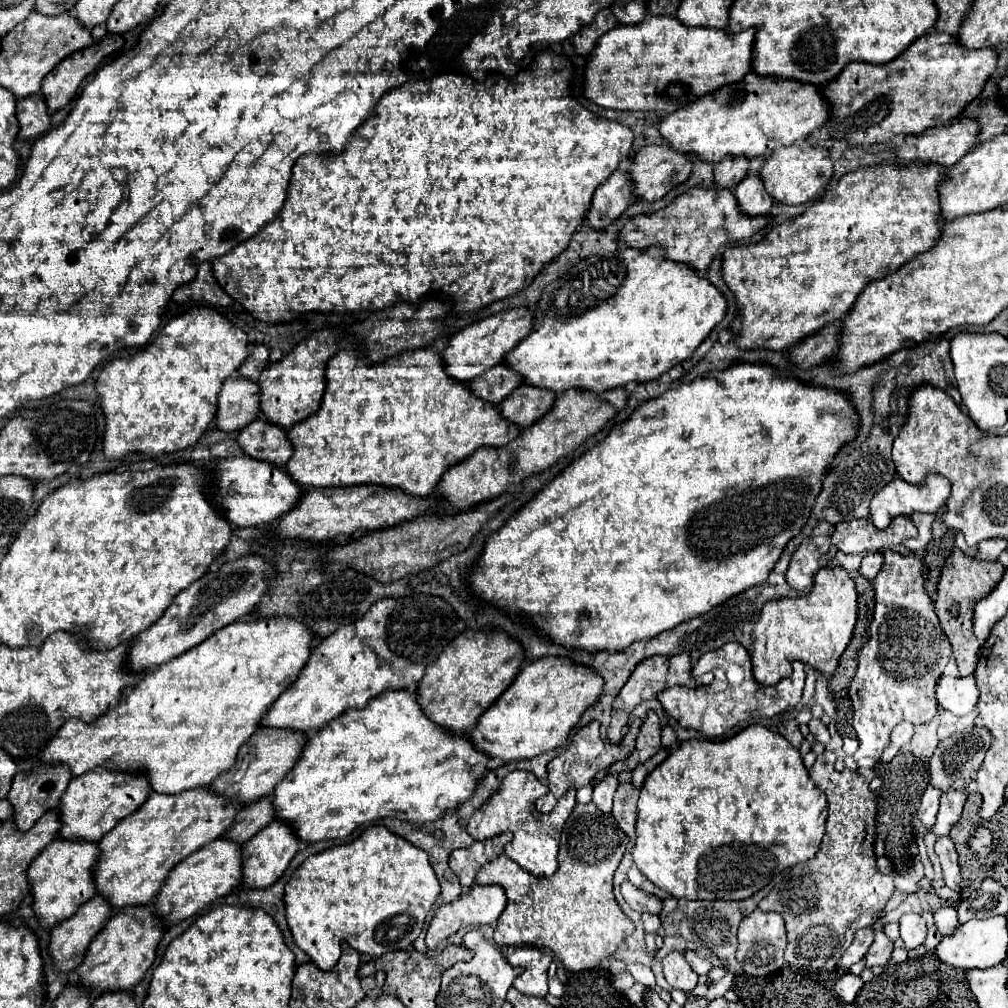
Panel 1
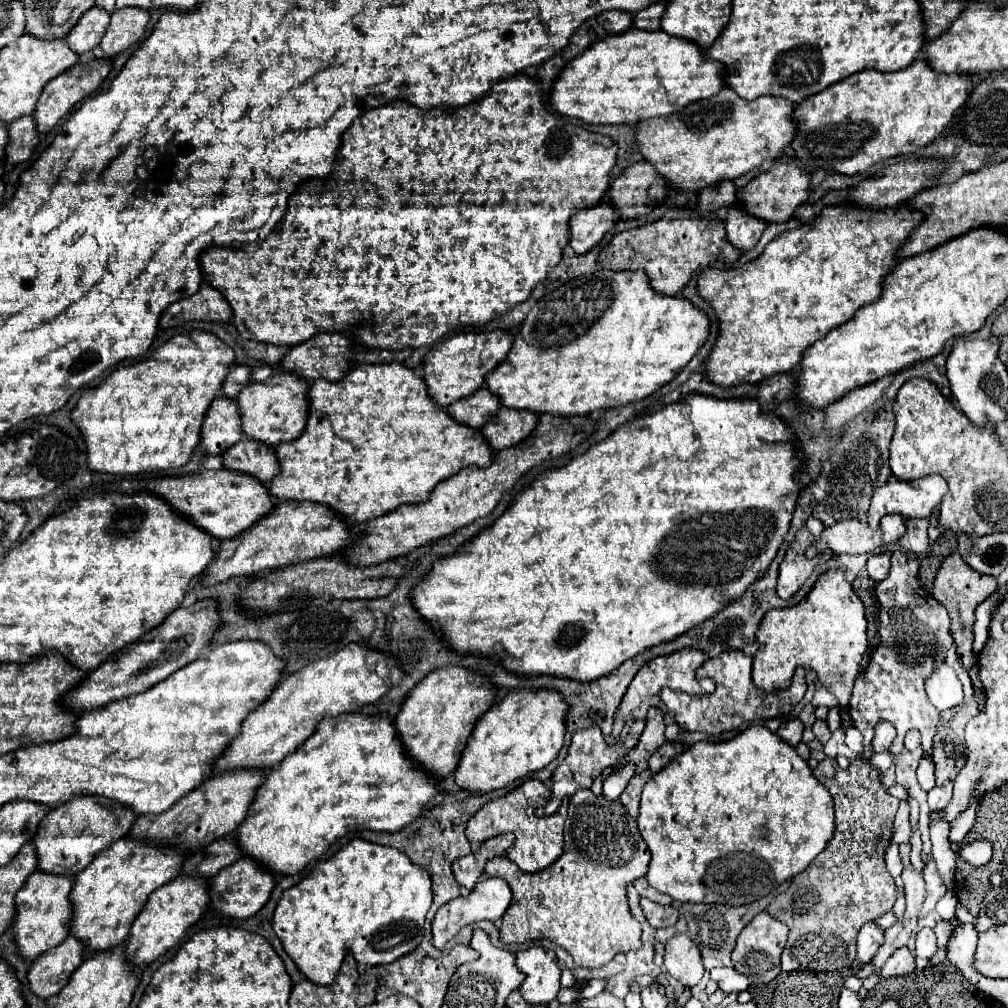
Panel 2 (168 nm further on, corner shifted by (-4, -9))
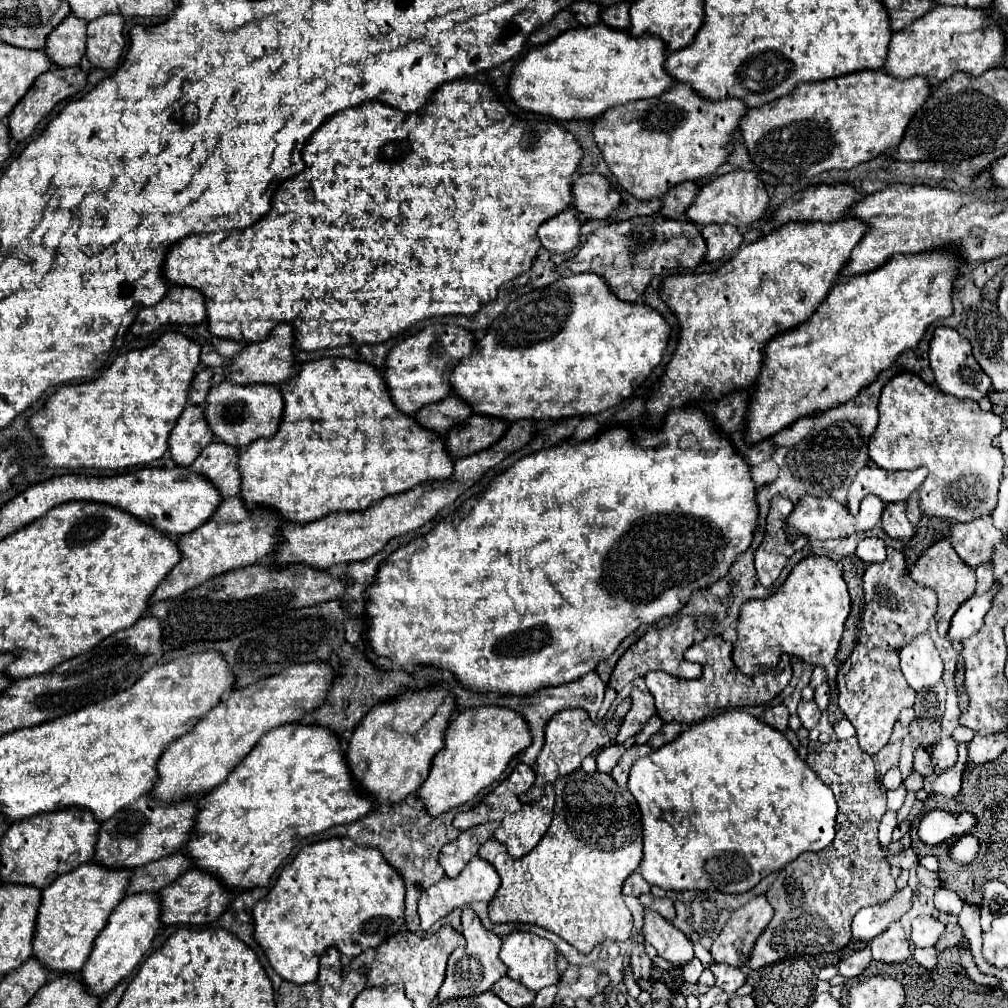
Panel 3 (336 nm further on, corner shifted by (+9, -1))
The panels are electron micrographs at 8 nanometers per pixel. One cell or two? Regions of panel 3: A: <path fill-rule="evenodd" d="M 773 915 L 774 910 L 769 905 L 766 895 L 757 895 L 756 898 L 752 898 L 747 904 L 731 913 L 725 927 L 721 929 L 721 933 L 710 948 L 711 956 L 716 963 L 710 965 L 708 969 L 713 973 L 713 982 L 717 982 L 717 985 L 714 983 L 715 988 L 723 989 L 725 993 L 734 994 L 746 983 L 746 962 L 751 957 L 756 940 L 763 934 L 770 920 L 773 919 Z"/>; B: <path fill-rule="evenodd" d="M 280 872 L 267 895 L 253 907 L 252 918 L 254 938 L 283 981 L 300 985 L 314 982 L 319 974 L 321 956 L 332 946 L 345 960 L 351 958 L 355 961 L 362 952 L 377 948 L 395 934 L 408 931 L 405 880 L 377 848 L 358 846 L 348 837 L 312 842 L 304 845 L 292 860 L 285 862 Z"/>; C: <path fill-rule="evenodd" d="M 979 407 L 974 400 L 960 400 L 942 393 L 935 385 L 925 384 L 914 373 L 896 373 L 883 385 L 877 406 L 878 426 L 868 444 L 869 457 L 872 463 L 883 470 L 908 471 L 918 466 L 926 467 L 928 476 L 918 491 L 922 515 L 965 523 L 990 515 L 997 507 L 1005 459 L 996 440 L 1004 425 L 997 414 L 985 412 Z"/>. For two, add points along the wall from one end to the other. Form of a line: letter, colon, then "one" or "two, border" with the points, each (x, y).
A: two, border (715, 963), (730, 965), (744, 969)
B: one
C: one

